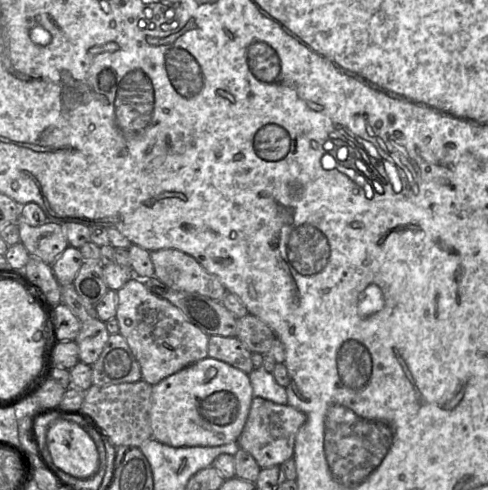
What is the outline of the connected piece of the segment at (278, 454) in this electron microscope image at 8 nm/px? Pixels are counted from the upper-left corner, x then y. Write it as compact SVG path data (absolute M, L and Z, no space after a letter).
M253 397L238 445L253 456L261 469L281 465L293 458L296 434L305 420L306 415L289 404L277 404L261 397Z

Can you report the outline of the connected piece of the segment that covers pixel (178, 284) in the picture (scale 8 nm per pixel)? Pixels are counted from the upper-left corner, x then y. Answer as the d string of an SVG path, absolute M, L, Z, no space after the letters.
M178 249L149 251L154 277L171 289L195 292L214 300L227 293L225 286L207 272L192 256Z

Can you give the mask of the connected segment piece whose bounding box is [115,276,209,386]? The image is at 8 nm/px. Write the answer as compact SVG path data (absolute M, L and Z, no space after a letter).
M132 276L116 291L115 318L119 324L119 334L125 338L140 365L142 379L154 386L166 377L208 357L209 336L169 301L152 294L144 285L144 280Z

